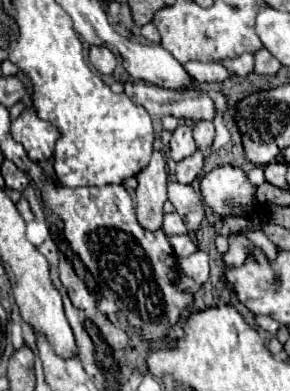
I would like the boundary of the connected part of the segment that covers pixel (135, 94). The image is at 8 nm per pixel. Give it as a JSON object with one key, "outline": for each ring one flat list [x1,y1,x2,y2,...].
{"outline":[[124,83,124,93,144,109,148,109,150,115,162,117,164,113,190,119,190,121,202,121,202,119,214,119,216,117,216,105,214,101,196,89,188,91,170,91,148,83]]}

